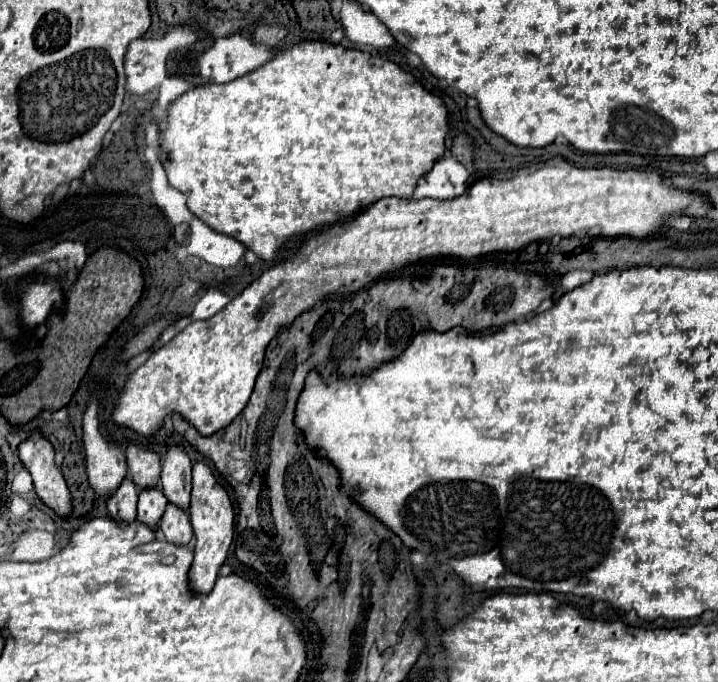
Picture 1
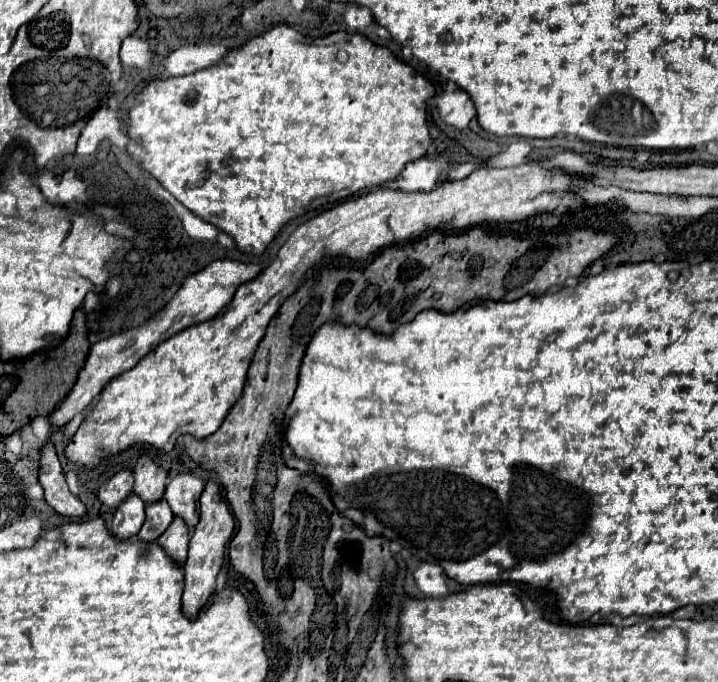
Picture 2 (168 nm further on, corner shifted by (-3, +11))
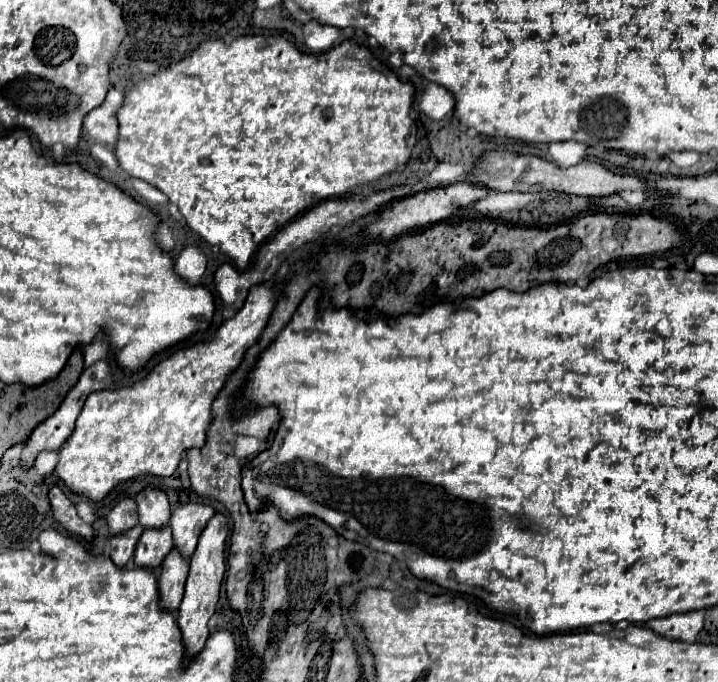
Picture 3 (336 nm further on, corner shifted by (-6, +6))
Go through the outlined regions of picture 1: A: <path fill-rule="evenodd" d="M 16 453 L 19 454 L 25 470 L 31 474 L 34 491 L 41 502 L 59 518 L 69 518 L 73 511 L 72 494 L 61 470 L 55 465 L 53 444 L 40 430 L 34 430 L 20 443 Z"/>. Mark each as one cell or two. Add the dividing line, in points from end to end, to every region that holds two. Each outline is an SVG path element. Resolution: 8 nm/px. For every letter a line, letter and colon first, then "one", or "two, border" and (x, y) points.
A: one

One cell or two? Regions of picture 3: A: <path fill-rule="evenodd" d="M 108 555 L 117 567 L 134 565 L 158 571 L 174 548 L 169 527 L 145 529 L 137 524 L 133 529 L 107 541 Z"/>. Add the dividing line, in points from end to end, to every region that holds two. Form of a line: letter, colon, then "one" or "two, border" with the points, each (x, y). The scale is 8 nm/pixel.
A: two, border (144, 530), (134, 547), (131, 557), (132, 562)

